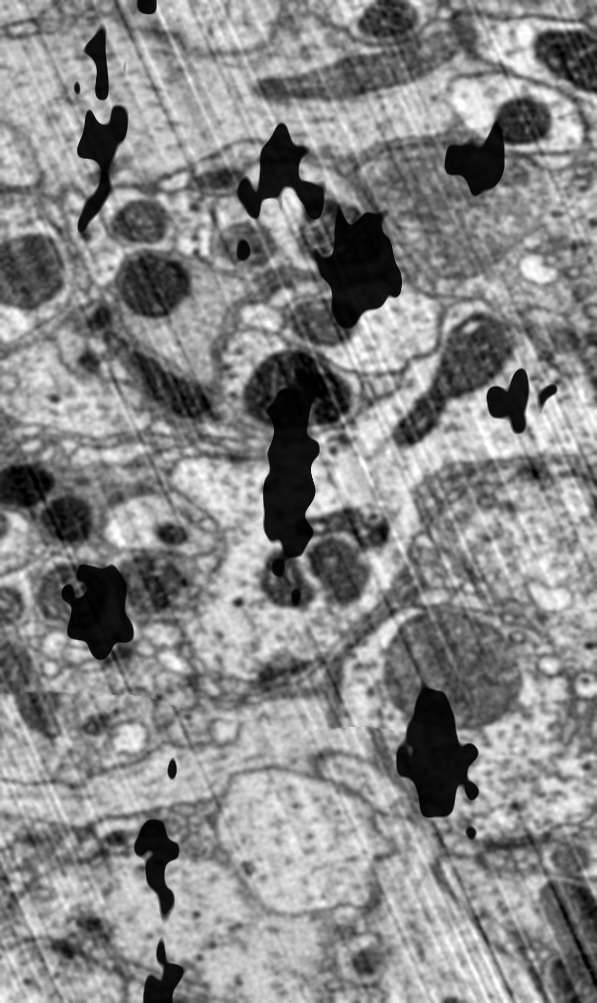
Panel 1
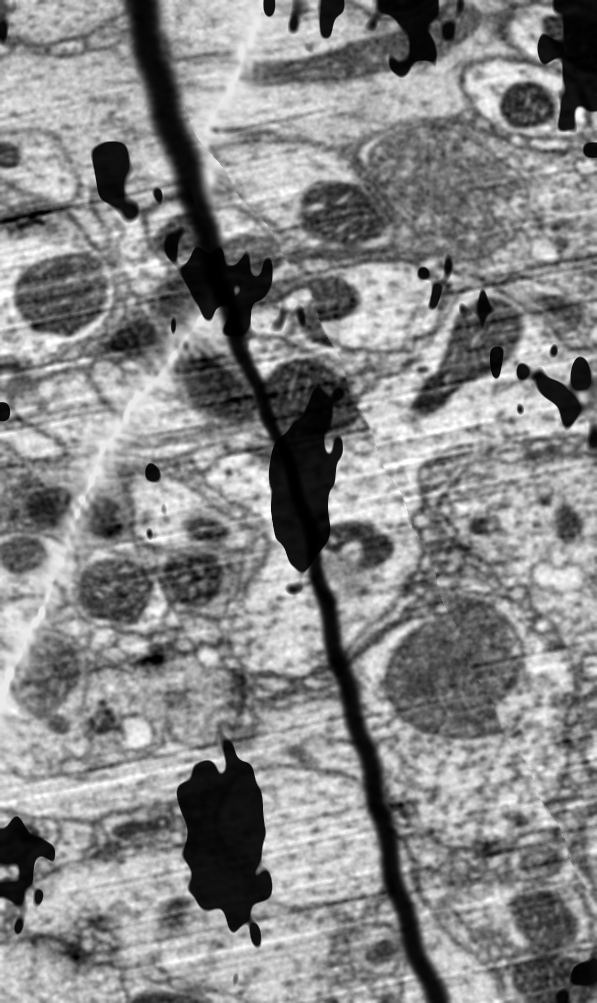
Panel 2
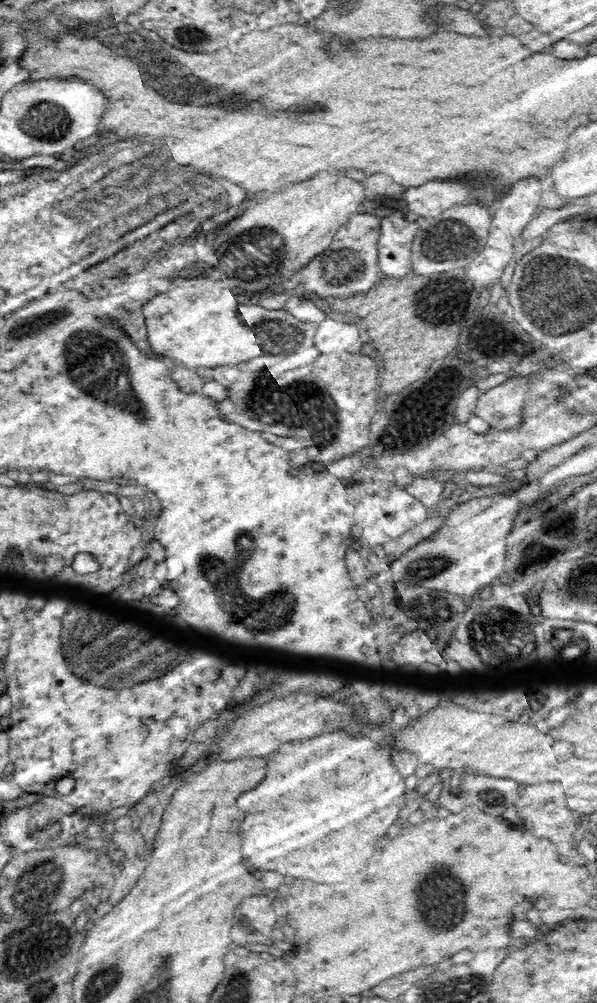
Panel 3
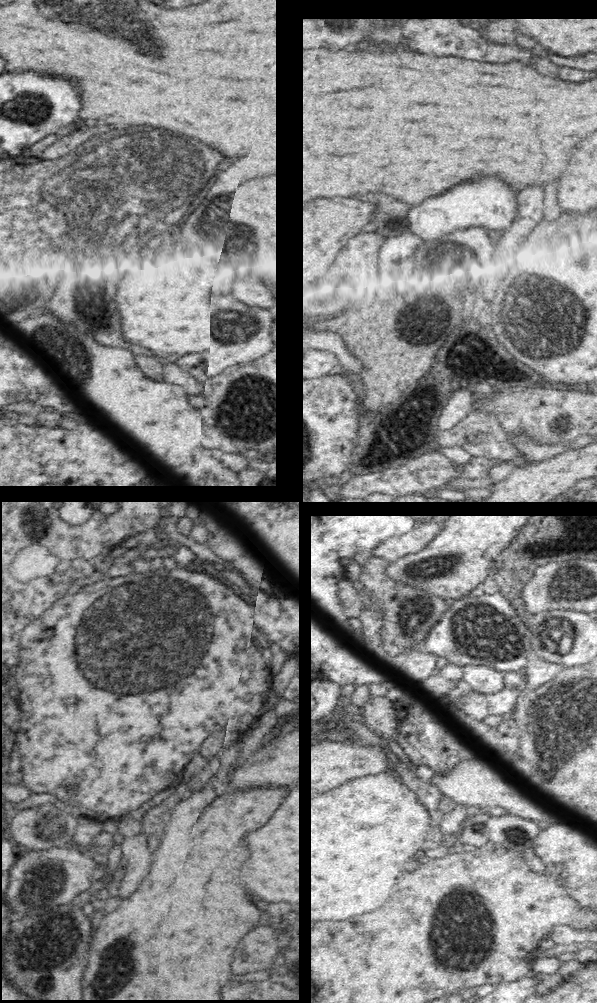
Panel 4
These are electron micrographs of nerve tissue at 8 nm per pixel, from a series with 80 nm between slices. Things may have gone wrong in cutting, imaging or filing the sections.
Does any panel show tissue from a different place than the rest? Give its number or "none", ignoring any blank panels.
none

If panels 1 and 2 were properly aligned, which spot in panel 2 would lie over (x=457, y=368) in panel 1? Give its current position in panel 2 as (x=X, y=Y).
(x=468, y=349)

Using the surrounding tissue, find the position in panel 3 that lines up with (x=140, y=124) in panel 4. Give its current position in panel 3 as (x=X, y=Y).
(x=156, y=139)

